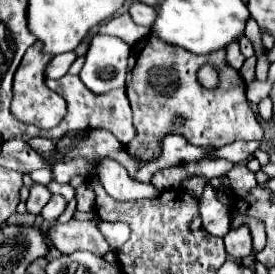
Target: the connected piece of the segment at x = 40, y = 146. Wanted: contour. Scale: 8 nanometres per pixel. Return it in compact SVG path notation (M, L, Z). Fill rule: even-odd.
M35 137L33 141L27 141L27 145L31 147L31 149L35 149L37 153L49 153L55 145L49 141L49 139L45 139L45 137Z

